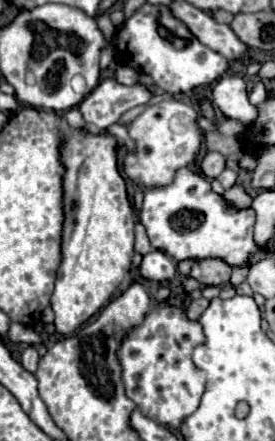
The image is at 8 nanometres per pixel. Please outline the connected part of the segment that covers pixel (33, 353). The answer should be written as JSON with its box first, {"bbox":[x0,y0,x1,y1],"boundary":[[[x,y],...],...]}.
{"bbox":[21,347,39,373],"boundary":[[[27,347],[21,355],[21,367],[29,373],[35,373],[35,367],[39,363],[39,355],[37,355],[37,349],[35,347]]]}

